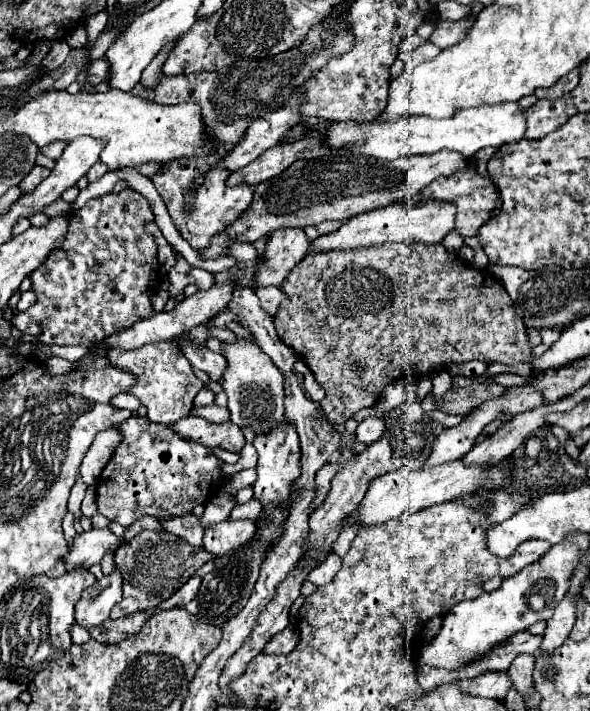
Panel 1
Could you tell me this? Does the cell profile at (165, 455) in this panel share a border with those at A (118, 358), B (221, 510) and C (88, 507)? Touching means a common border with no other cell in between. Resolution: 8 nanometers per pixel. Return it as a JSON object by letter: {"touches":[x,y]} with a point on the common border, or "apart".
{"A":{"touches":[158,422]},"B":{"touches":[212,496]},"C":{"touches":[96,498]}}

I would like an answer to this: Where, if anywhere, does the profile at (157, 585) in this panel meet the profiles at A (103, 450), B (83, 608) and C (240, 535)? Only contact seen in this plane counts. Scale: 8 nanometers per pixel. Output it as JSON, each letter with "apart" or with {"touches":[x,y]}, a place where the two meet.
{"A":"apart","B":{"touches":[121,588]},"C":{"touches":[209,551]}}

